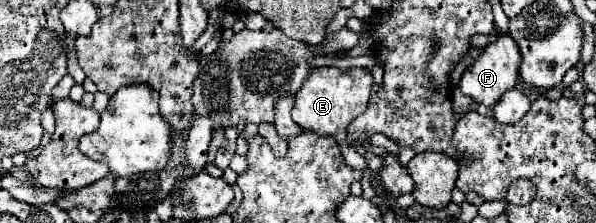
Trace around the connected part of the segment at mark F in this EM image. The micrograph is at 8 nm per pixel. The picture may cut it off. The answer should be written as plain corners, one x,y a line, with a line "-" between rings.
500,34
498,40
484,46
482,54
464,70
464,74
460,78
460,90
462,90
462,94
468,94
470,98
474,98
476,102
480,102
484,106
494,106
496,100
500,100
500,96
506,90
516,86
518,64
520,64
520,52
518,52
516,42
508,34

